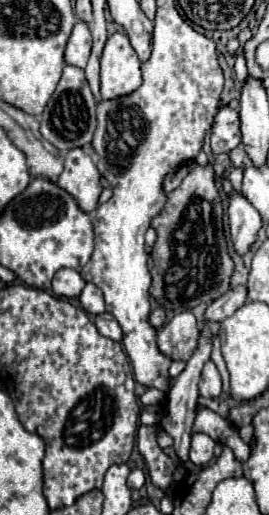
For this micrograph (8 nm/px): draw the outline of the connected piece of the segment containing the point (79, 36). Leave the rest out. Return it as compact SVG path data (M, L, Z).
M76 22L72 36L66 44L66 52L64 52L66 64L86 68L86 62L90 58L90 50L92 50L92 34L84 22Z

